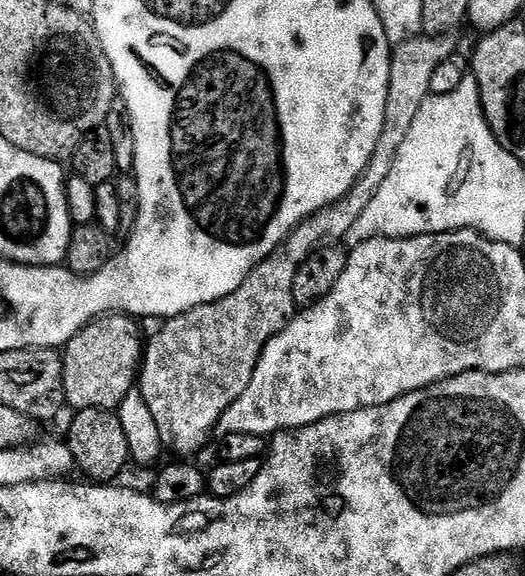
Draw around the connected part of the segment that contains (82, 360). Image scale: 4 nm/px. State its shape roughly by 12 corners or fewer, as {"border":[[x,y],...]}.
{"border":[[105,314],[63,349],[73,410],[112,412],[143,356],[138,321]]}

